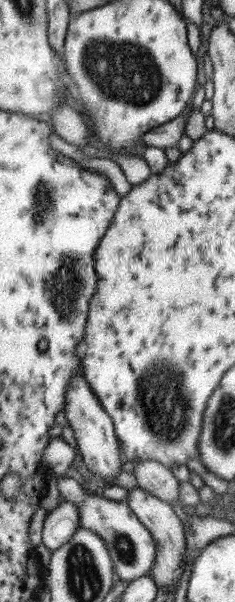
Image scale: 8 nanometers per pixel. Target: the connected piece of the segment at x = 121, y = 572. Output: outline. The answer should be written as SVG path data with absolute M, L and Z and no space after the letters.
M57 477L59 497L62 502L75 503L78 512L79 529L89 529L106 546L114 571L122 581L130 581L148 575L155 560L157 545L151 533L130 511L127 502L100 498L84 492L73 478Z

